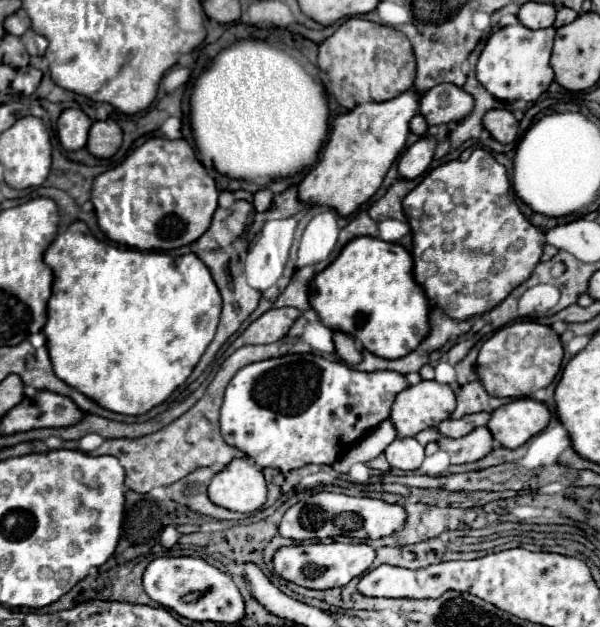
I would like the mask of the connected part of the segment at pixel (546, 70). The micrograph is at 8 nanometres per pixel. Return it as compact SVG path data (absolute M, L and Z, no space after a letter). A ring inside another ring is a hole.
M522 23L498 29L496 33L490 35L490 39L486 41L486 47L478 59L476 79L486 87L488 93L492 93L500 101L514 101L514 99L536 101L550 87L550 83L554 79L554 71L550 67L550 51L552 51L552 43L554 43L554 33L556 33L554 27L532 31L532 29L524 27Z

